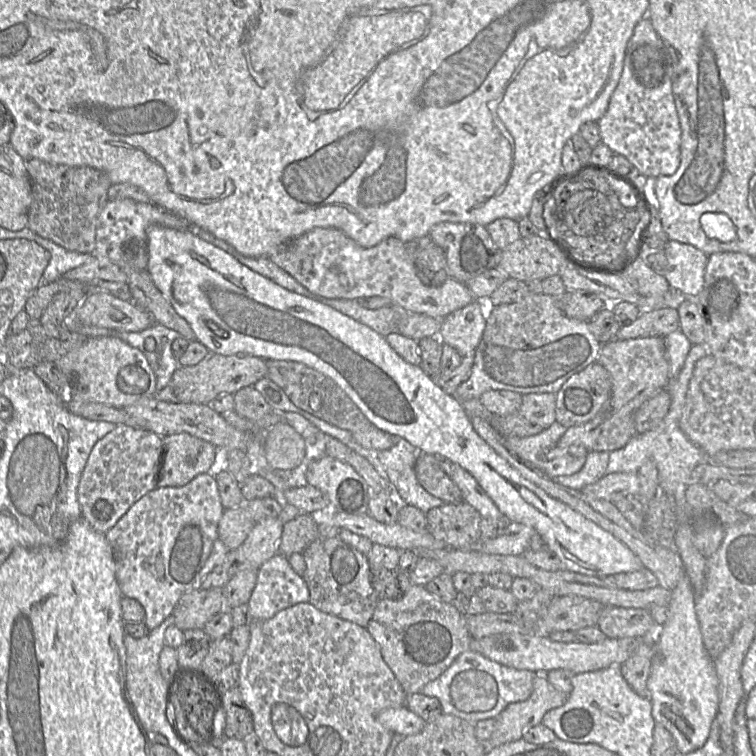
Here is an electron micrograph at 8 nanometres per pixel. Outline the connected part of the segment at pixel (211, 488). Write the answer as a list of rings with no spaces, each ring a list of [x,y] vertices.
[[[208,472],[197,475],[189,483],[180,487],[155,487],[137,502],[135,502],[128,511],[118,520],[118,522],[110,528],[105,537],[112,548],[113,557],[116,566],[116,578],[120,586],[123,597],[130,597],[138,600],[144,607],[146,612],[145,624],[149,630],[153,630],[161,625],[161,623],[173,613],[173,610],[179,599],[185,593],[201,588],[199,573],[205,565],[213,547],[213,542],[218,539],[218,523],[224,512],[224,507],[221,503],[218,485],[214,474]]]

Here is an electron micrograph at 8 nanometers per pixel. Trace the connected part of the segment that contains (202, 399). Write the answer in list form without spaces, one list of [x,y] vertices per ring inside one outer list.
[[[210,354],[194,366],[179,366],[168,385],[180,403],[211,404],[220,394],[234,394],[241,388],[253,386],[267,375],[267,361],[250,355]]]

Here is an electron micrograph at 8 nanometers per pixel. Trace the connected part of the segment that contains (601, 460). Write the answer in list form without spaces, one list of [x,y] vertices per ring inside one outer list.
[[[589,452],[583,468],[569,476],[558,476],[555,482],[562,486],[581,491],[584,487],[594,484],[607,474],[610,452]]]

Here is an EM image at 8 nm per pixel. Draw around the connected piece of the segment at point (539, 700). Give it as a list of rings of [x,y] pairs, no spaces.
[[[538,674],[533,682],[533,692],[524,701],[509,704],[497,717],[496,727],[487,748],[522,739],[524,733],[542,723],[544,715],[563,706],[568,695],[557,690],[546,674]]]

